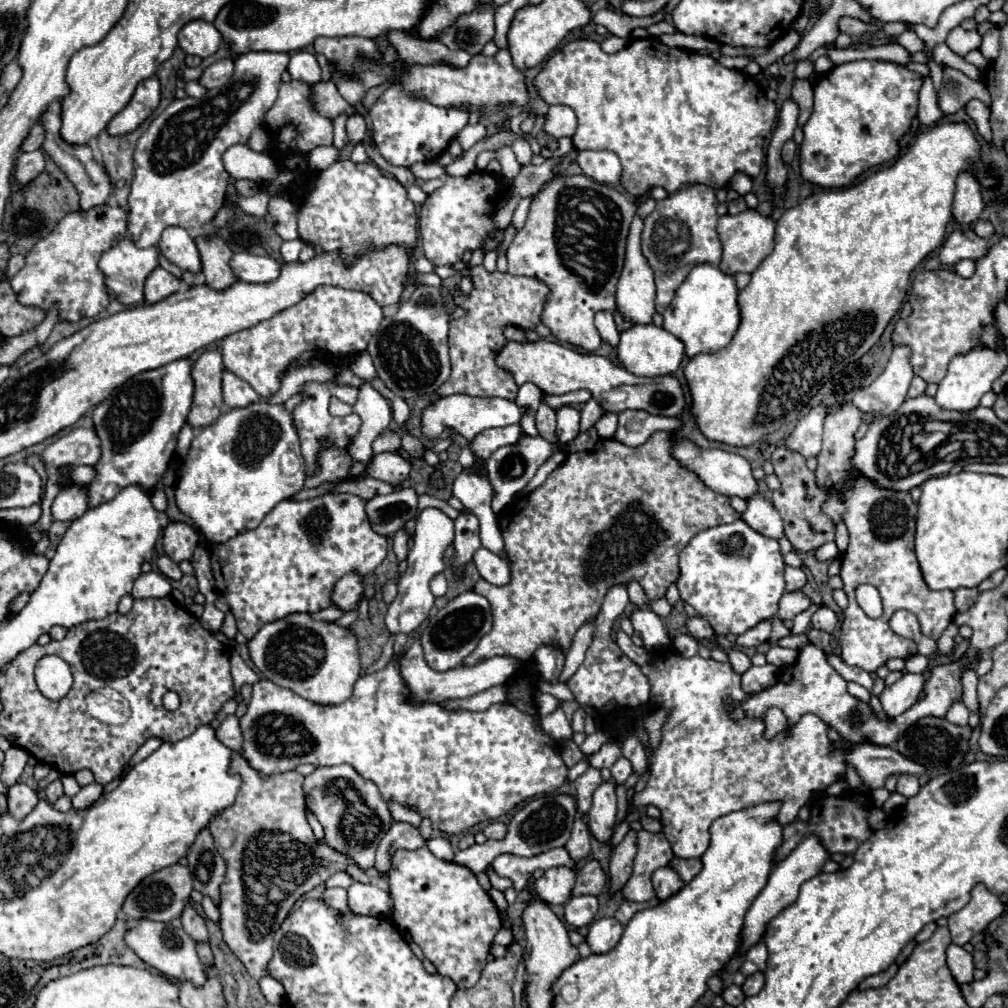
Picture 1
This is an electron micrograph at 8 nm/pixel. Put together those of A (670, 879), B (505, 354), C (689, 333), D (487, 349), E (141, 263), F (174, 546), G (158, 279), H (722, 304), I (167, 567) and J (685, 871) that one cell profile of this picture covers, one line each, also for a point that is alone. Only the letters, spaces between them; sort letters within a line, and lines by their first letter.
A
B
C H
D
E
F
G
I
J

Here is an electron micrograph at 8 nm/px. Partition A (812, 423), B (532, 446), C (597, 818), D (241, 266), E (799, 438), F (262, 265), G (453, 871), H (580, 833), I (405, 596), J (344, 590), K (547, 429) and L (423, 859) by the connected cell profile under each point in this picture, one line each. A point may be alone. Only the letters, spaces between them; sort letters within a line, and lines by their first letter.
A E
B
C
D F
G L
H
I
J
K

